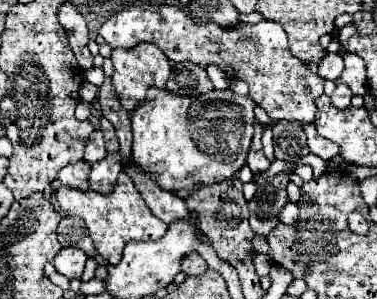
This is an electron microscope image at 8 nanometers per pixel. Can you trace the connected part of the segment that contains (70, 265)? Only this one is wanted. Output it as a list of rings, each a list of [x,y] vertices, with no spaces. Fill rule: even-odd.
[[[63,247],[59,251],[59,255],[53,259],[55,269],[65,275],[67,279],[81,279],[83,275],[83,267],[85,267],[87,255],[81,249],[75,247]]]

